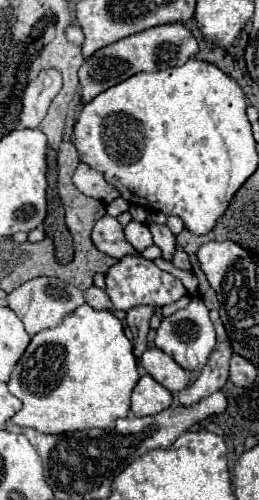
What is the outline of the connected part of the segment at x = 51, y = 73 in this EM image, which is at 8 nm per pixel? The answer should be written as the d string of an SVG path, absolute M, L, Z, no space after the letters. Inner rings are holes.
M44 70L40 76L28 84L24 98L22 98L22 112L20 112L20 126L22 128L38 128L44 120L52 98L60 92L62 76L58 70Z

